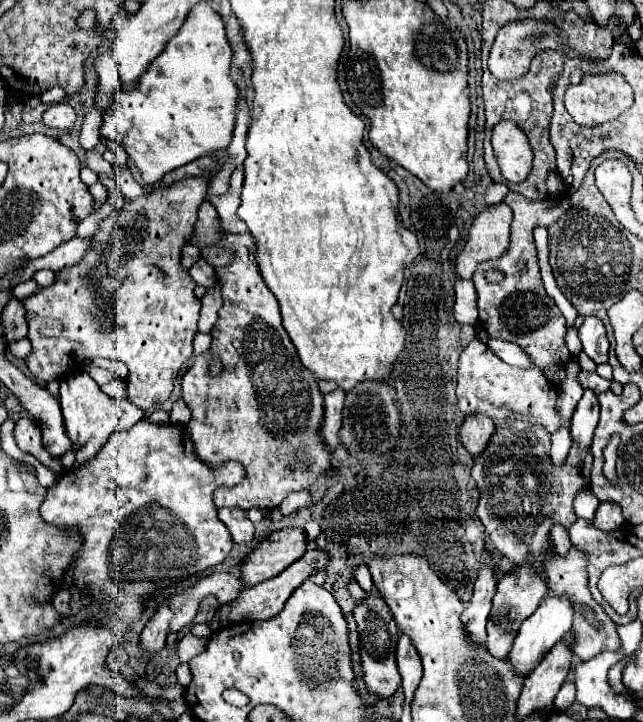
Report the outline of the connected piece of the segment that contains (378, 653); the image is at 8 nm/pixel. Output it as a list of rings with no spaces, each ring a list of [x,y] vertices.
[[[368,595],[364,601],[360,601],[354,609],[354,619],[358,623],[360,631],[360,645],[362,645],[362,669],[364,669],[364,681],[370,687],[372,693],[380,697],[388,697],[398,691],[402,679],[396,667],[396,623],[392,621],[392,613],[388,605],[384,605],[384,599],[380,595]]]

